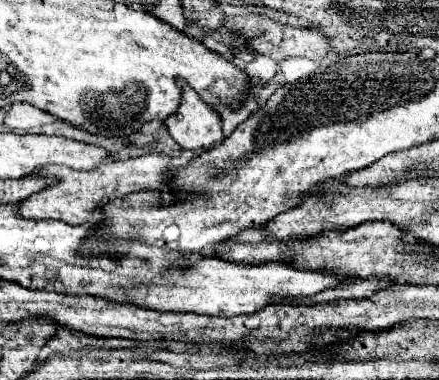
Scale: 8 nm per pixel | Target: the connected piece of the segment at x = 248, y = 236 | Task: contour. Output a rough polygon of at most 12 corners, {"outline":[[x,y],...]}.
{"outline":[[263,227],[241,231],[229,241],[239,243],[257,243],[265,237]]}

